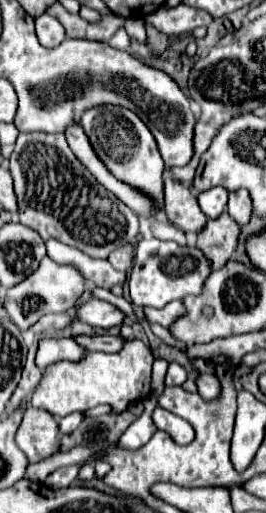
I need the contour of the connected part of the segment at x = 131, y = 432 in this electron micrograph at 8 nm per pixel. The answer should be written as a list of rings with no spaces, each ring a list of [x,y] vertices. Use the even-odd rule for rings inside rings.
[[[150,395],[150,397],[146,397],[146,399],[142,399],[144,401],[144,411],[142,411],[142,415],[134,421],[134,423],[130,423],[130,427],[122,433],[122,437],[116,441],[116,447],[120,447],[120,449],[138,449],[138,447],[142,447],[142,445],[146,445],[148,441],[150,441],[150,437],[158,431],[156,429],[156,425],[154,425],[154,421],[152,421],[152,411],[154,411],[154,407],[158,405],[158,401],[156,401],[156,397],[154,395]]]

